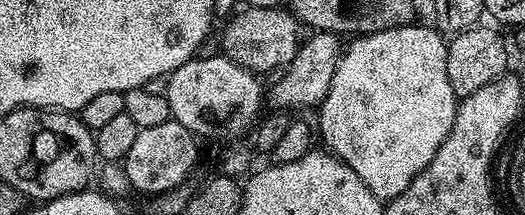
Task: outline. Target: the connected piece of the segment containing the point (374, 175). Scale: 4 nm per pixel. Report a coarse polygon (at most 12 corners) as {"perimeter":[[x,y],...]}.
{"perimeter":[[413,23],[357,36],[318,106],[323,148],[391,199],[458,99]]}

